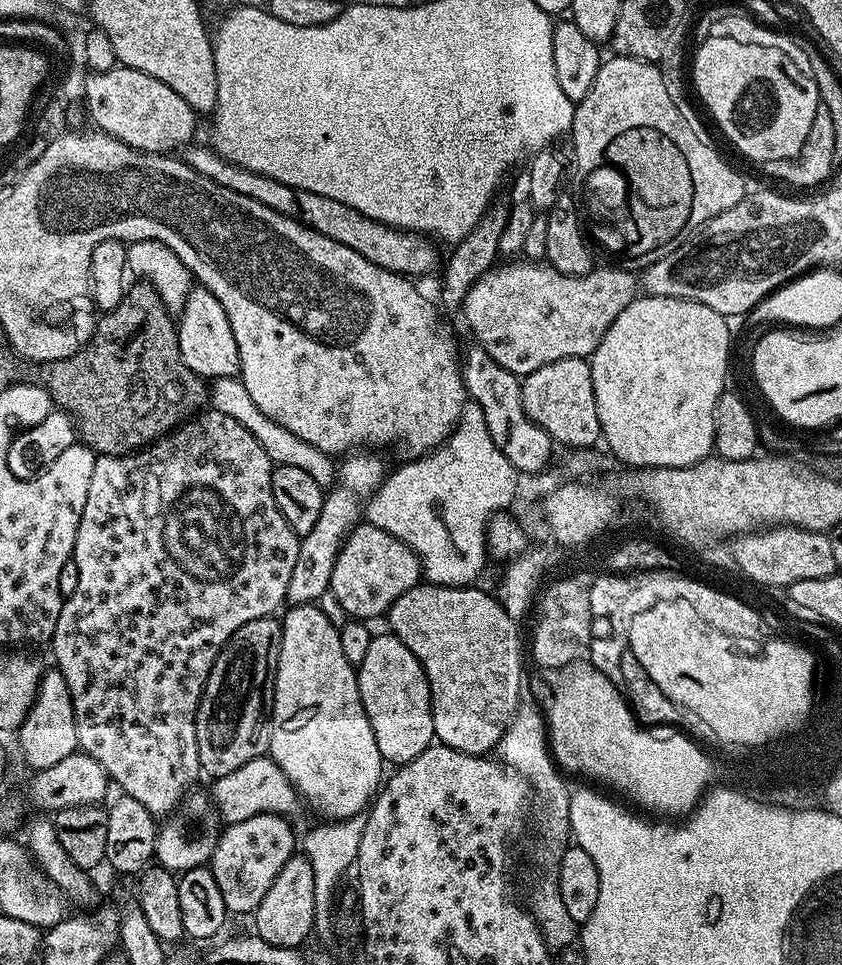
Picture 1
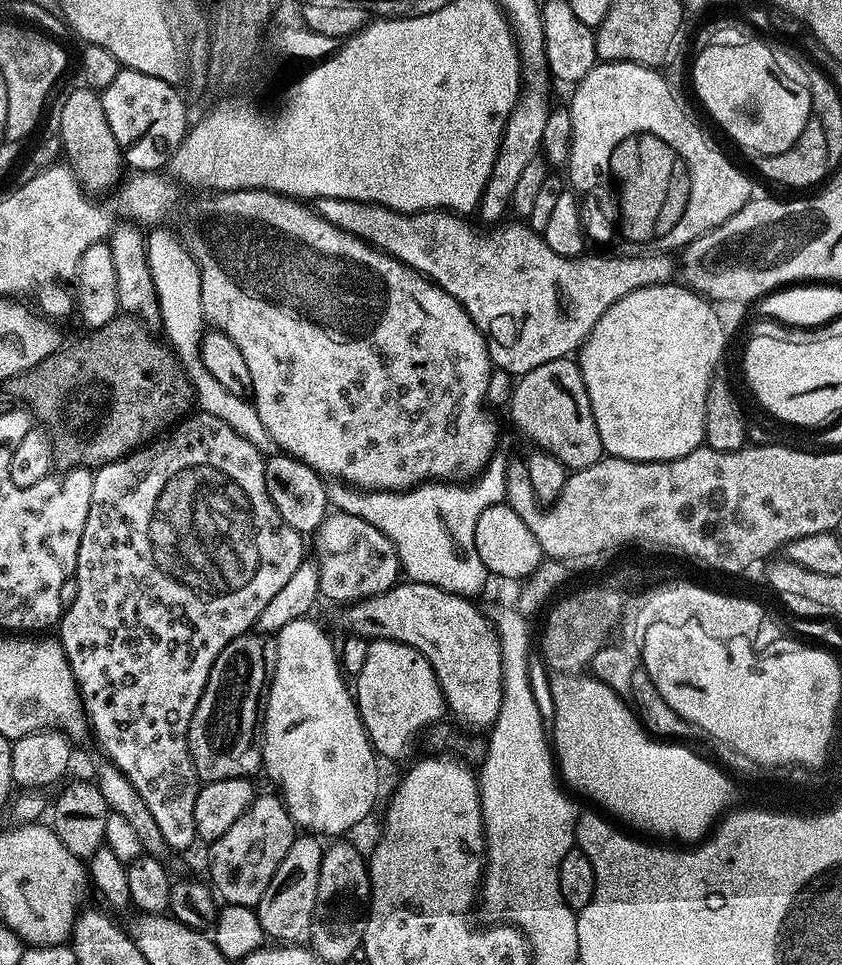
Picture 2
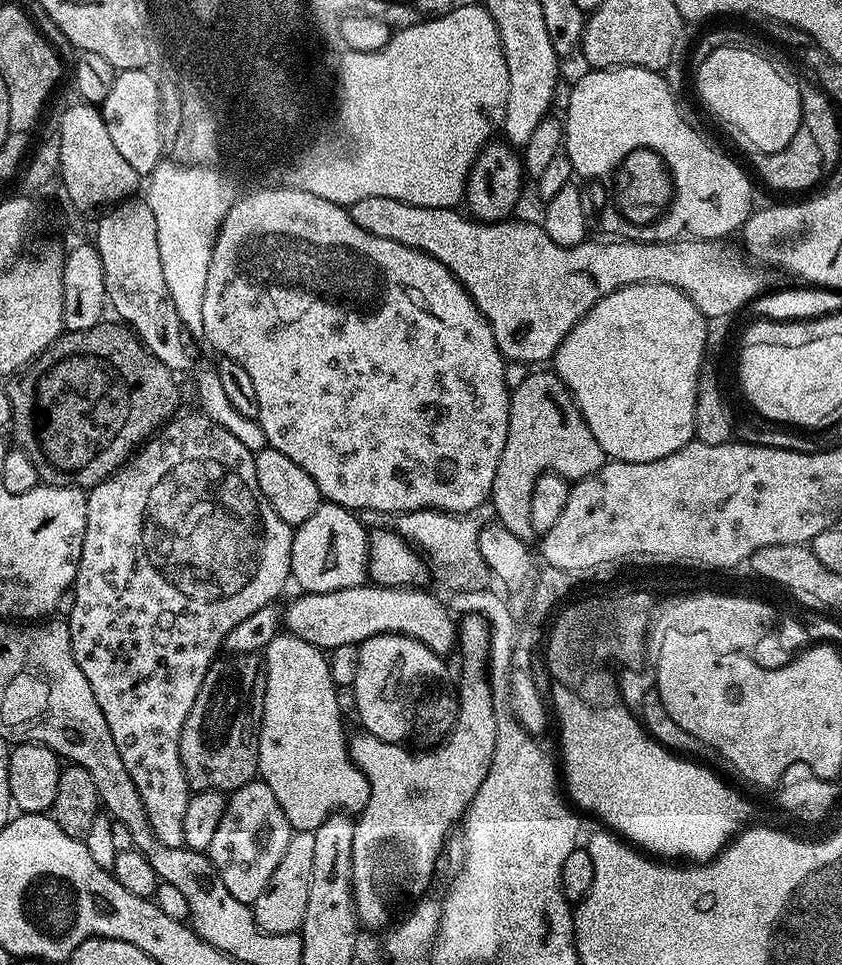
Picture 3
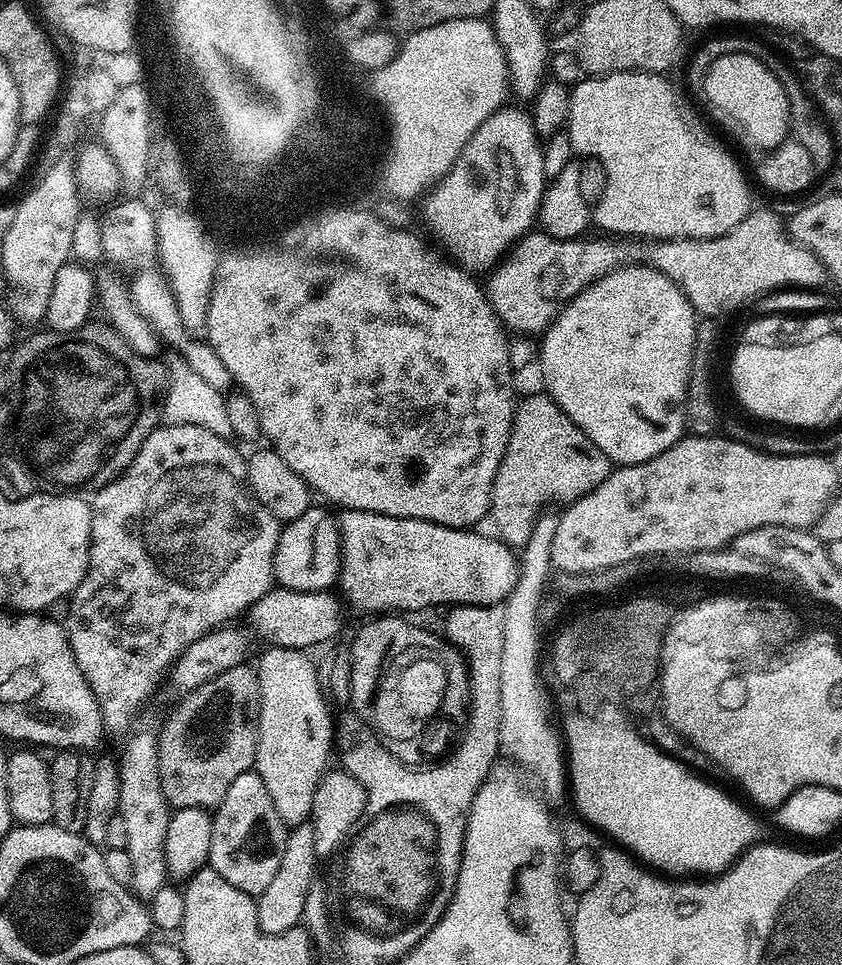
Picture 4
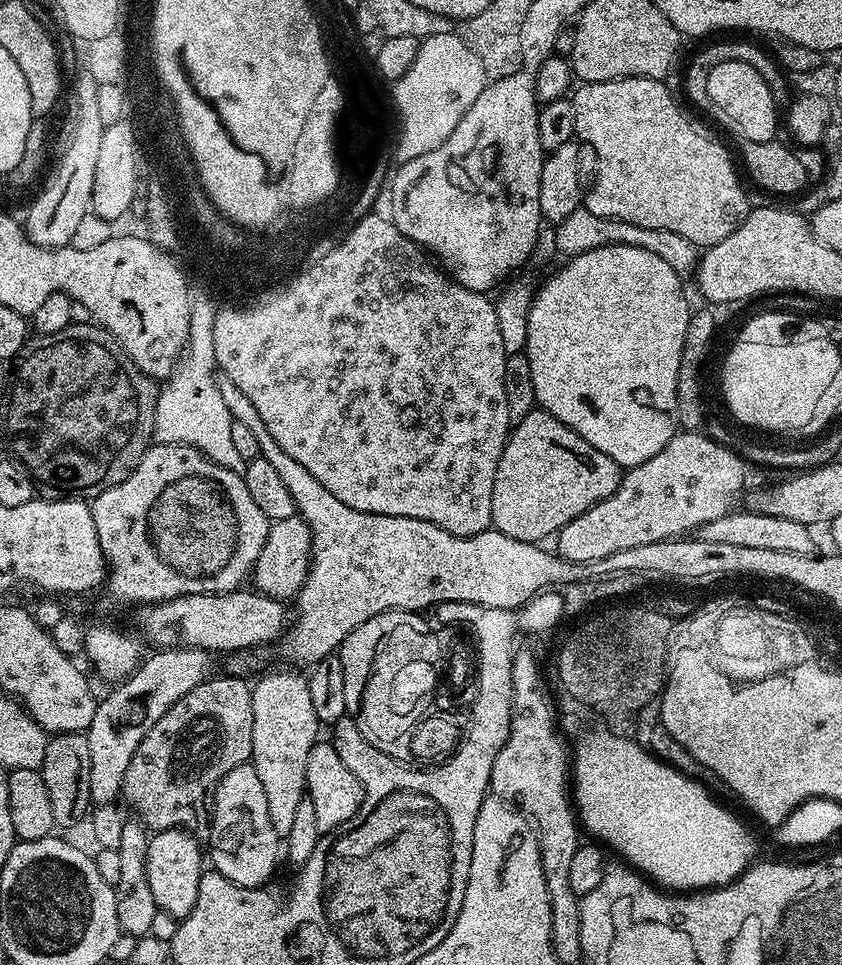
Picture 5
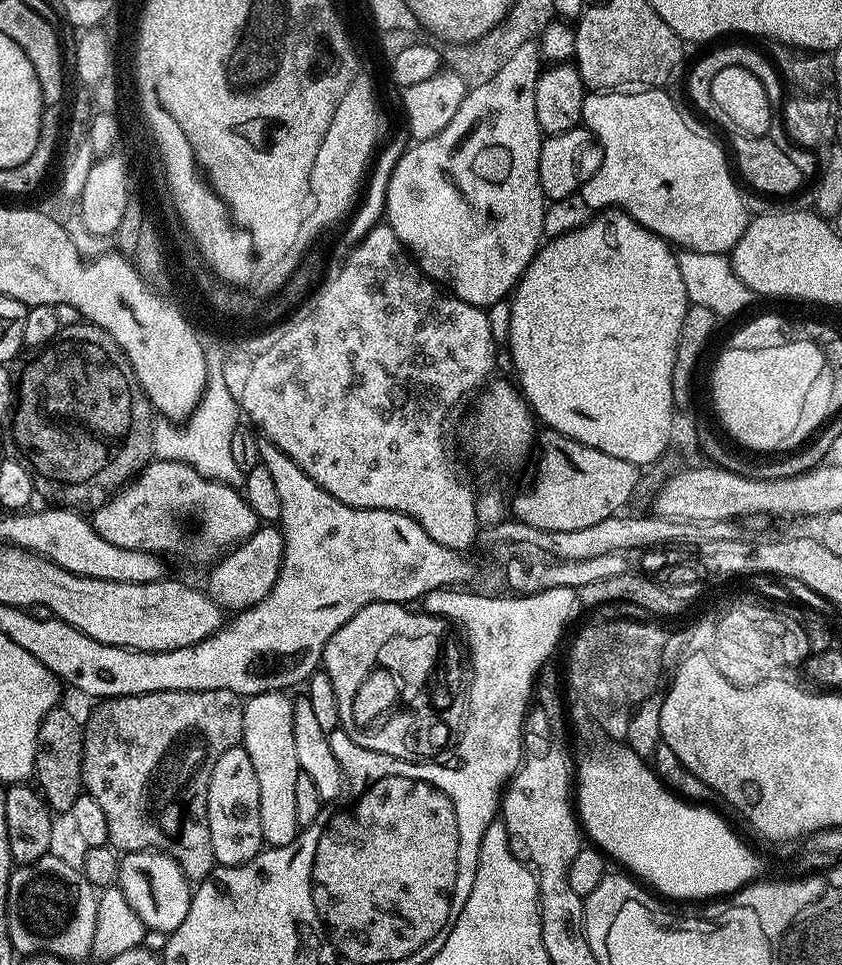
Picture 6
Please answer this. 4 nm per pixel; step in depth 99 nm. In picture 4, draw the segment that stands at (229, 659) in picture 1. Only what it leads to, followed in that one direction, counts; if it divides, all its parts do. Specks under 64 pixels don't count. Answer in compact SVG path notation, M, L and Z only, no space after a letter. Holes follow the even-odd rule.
M251 663L239 664L234 666L234 670L226 670L222 674L218 674L218 678L210 678L210 682L198 686L194 691L181 695L179 698L181 699L180 705L169 714L168 721L161 728L158 728L162 791L173 809L207 808L215 810L222 802L222 798L226 798L226 790L230 790L230 785L234 783L234 778L238 778L238 774L246 774L253 771L256 762L256 743L258 742L258 726L260 725L260 683L258 682L258 674Z

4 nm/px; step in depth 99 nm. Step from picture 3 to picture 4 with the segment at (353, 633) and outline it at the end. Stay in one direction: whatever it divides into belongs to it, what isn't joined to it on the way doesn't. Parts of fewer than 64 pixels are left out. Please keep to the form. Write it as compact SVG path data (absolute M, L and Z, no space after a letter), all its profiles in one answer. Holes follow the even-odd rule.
M273 586L265 596L258 598L258 602L254 602L252 607L248 609L246 620L252 631L256 633L257 637L259 637L265 645L273 648L312 650L308 648L314 647L315 644L325 643L324 645L327 645L329 642L335 641L337 639L335 636L339 634L340 627L344 624L344 612L346 613L345 605L342 603L339 595L336 595L336 597L331 596L332 594L333 593L328 590L323 592L299 592L298 590Z

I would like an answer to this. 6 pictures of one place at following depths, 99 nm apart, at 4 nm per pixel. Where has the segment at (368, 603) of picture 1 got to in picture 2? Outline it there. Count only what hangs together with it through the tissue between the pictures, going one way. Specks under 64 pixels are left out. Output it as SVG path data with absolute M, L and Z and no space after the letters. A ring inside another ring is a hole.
M329 511L328 515L324 517L324 521L320 523L320 527L316 529L314 539L316 539L314 559L320 575L320 594L325 601L333 600L334 603L340 604L339 606L357 604L359 600L365 600L390 590L401 579L400 559L390 538L386 538L386 534L382 534L382 530L374 530L374 526L370 526L370 522L362 522L362 518L358 518L354 514Z

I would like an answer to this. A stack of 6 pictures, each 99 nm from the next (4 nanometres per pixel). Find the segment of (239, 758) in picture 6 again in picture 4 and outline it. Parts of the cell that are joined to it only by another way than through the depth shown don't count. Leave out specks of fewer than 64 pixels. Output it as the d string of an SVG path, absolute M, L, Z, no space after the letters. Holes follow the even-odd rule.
M257 772L238 774L230 790L226 790L226 798L222 798L214 810L208 864L222 874L230 886L238 886L238 890L258 897L266 886L270 886L278 865L282 863L282 850L286 850L288 834L289 829L282 818L278 818L274 801Z

